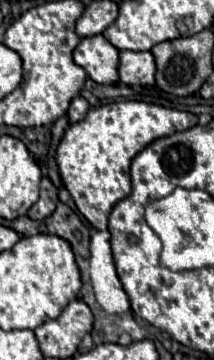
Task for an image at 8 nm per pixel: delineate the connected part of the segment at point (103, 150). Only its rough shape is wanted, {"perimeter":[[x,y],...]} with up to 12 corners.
{"perimeter":[[107,103],[55,151],[95,229],[131,195],[131,159],[197,125],[193,113]]}

